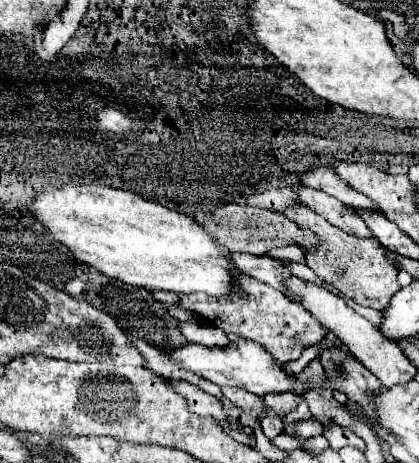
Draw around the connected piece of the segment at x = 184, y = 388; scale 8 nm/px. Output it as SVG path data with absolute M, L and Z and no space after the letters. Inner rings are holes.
M166 379L174 391L178 391L178 395L182 395L188 403L188 411L198 415L198 417L206 417L206 419L212 419L214 423L218 423L218 427L222 427L222 431L226 431L226 435L230 435L232 439L236 439L238 443L244 443L244 445L252 445L254 447L254 435L246 435L242 433L238 427L234 429L230 425L230 419L228 415L224 413L224 407L222 407L222 401L220 397L214 397L206 391L202 391L200 387L188 383L188 381L176 381L176 379Z

